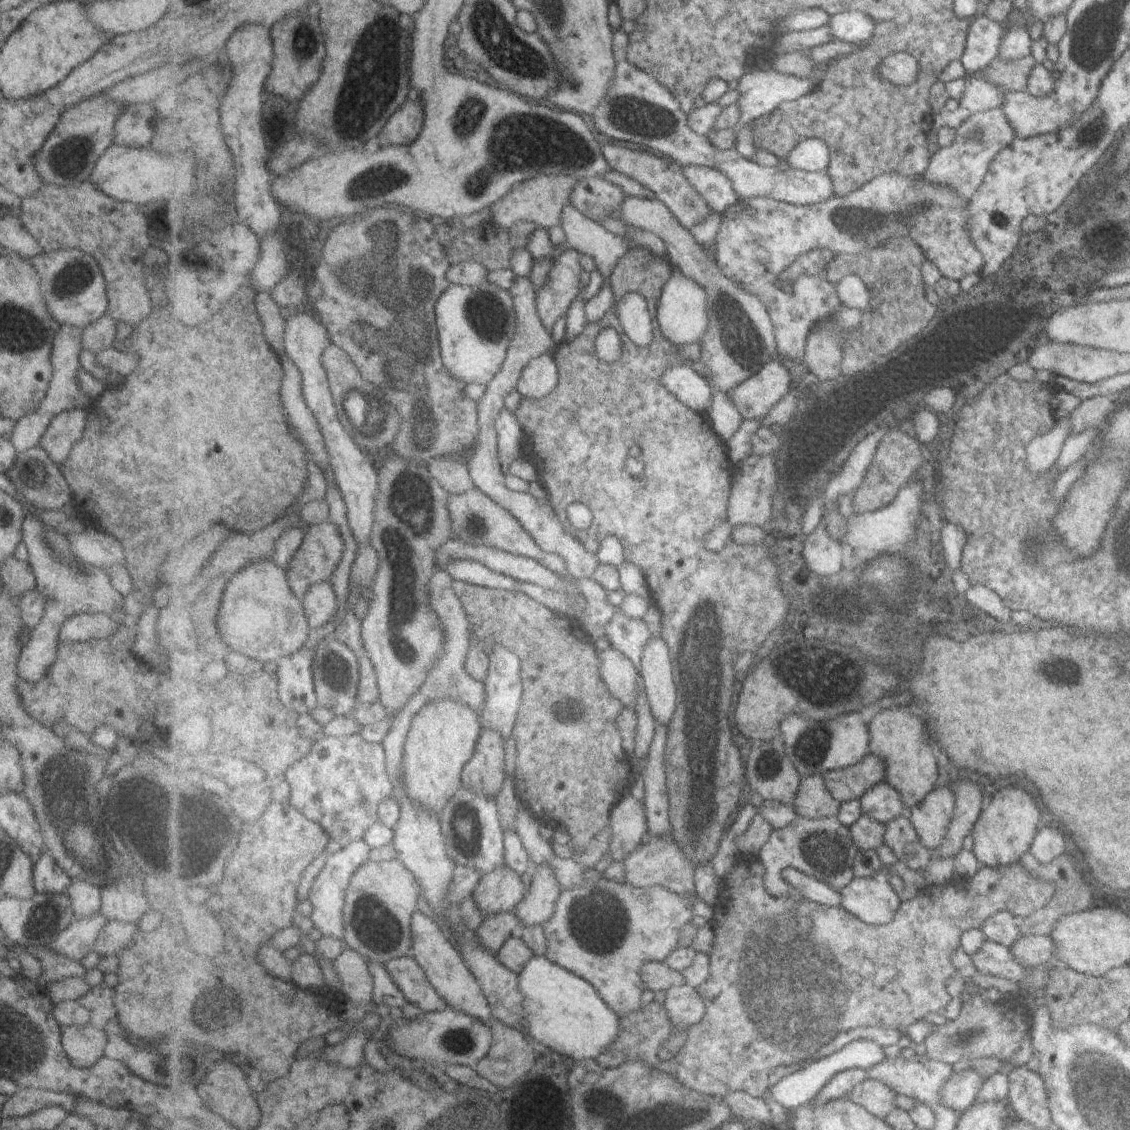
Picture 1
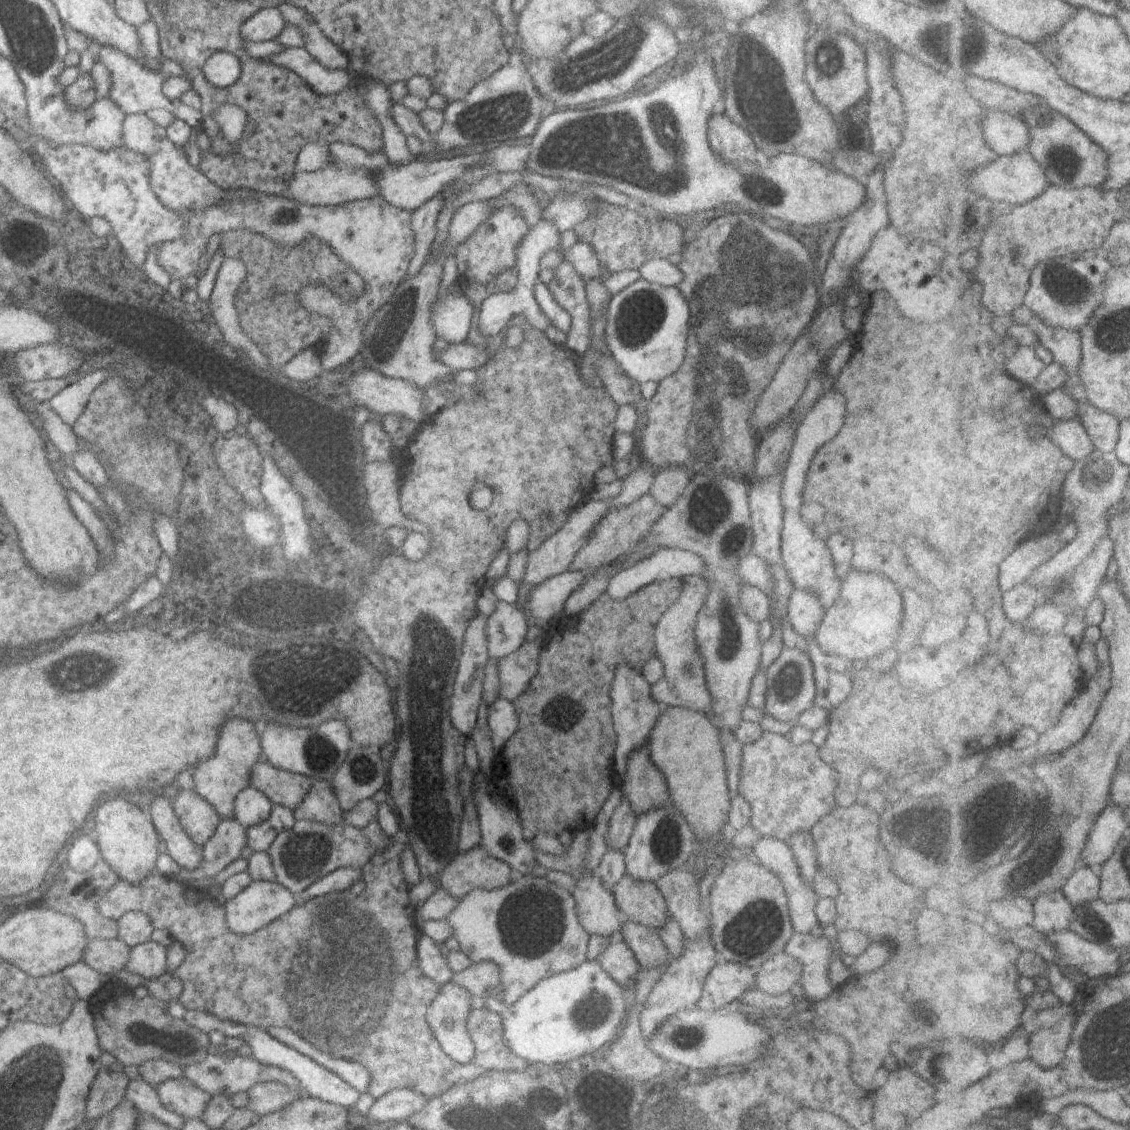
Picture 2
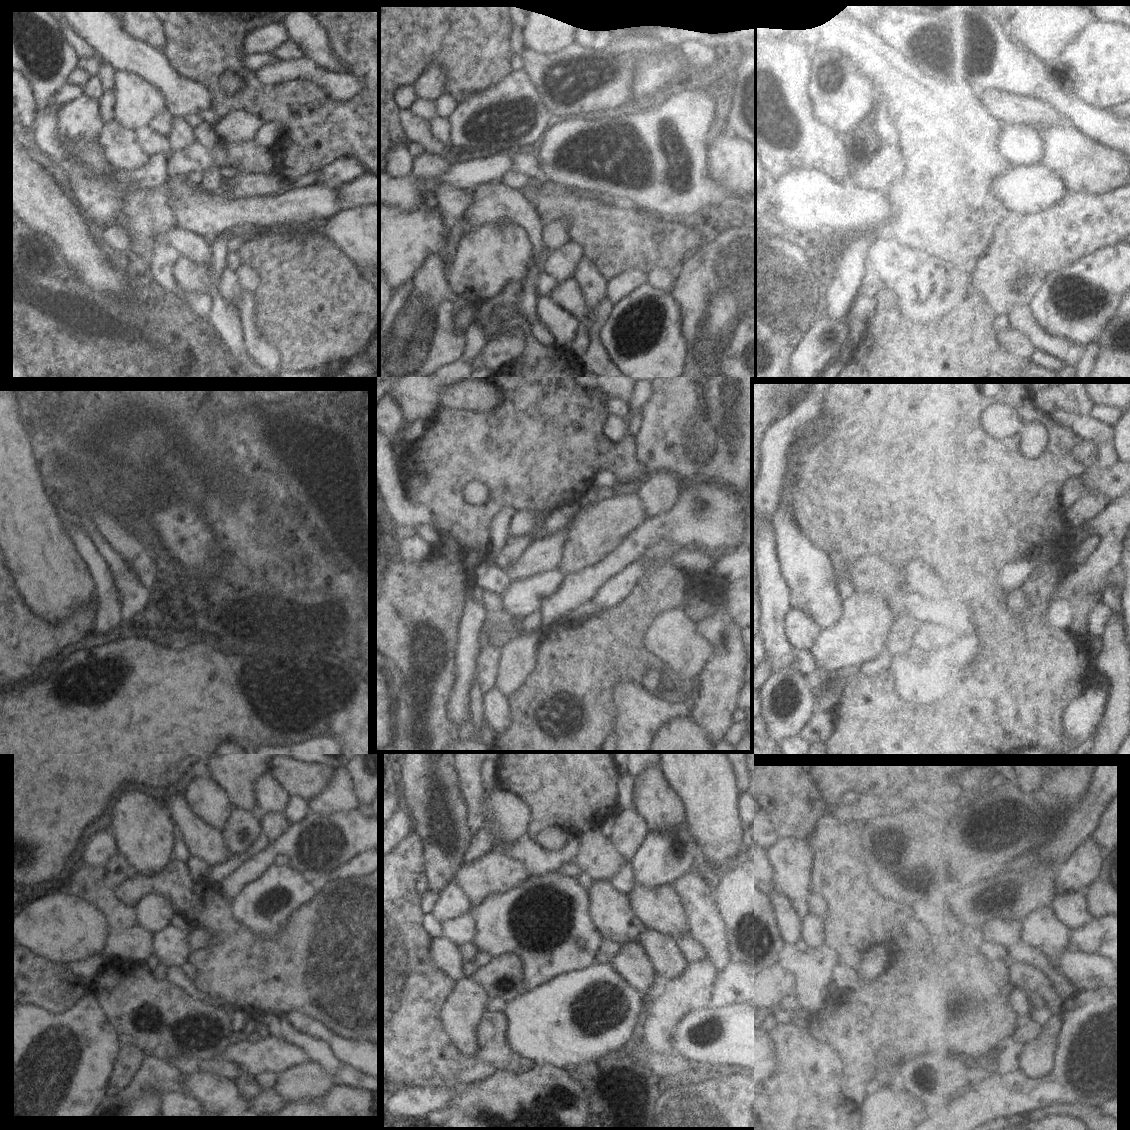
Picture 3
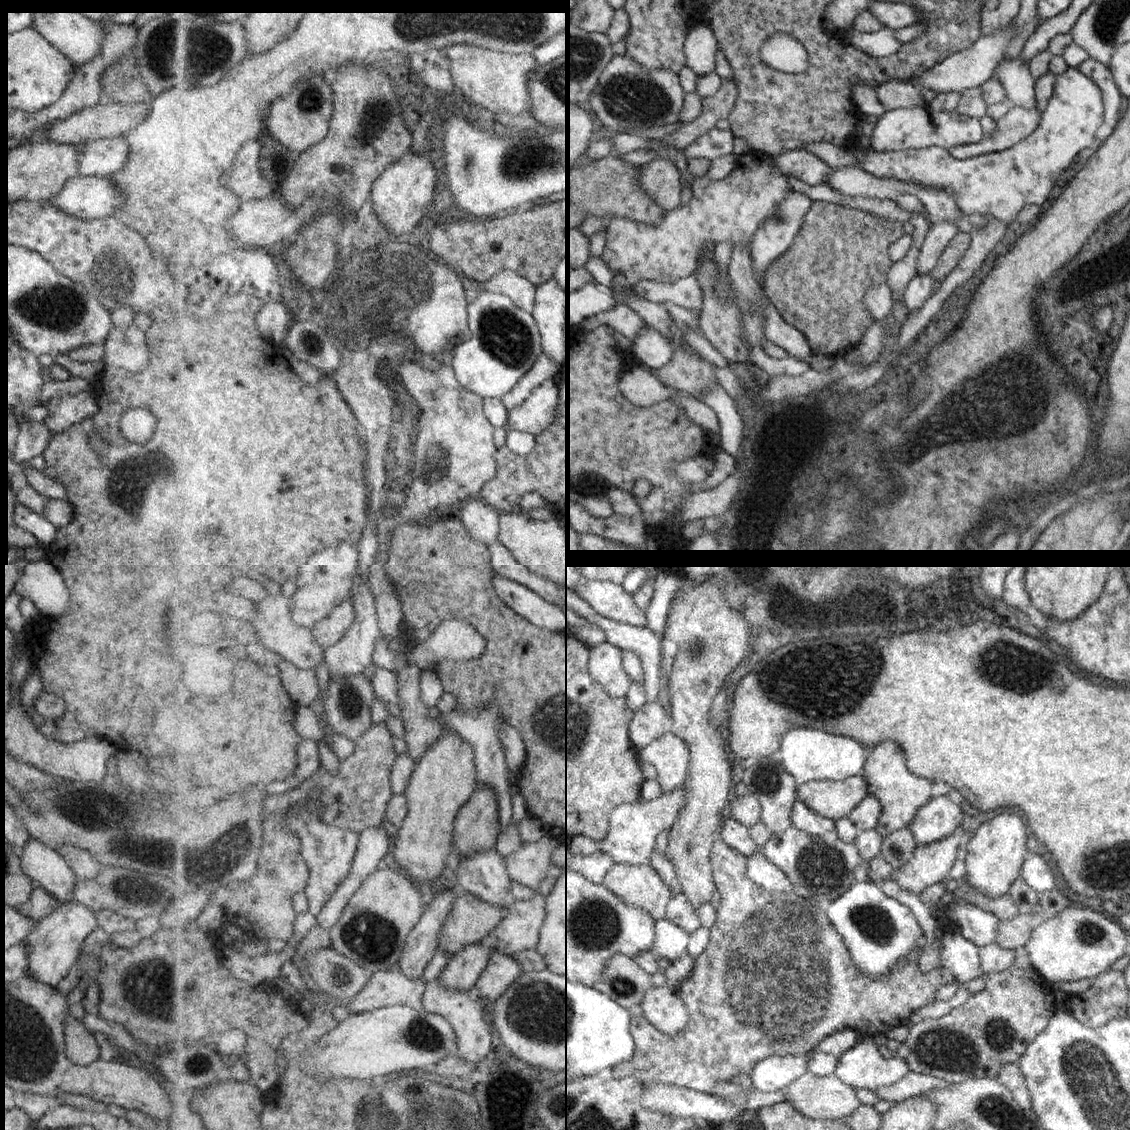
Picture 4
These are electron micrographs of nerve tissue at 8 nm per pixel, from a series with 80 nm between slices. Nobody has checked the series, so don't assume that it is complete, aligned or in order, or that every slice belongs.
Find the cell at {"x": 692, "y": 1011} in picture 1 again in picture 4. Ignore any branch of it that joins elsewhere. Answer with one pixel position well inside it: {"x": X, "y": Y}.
{"x": 662, "y": 1009}

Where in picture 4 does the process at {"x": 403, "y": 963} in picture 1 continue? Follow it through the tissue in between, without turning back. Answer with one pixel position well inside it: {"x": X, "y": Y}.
{"x": 391, "y": 987}

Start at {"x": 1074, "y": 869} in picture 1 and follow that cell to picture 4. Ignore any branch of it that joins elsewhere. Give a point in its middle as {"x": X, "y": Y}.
{"x": 1011, "y": 934}

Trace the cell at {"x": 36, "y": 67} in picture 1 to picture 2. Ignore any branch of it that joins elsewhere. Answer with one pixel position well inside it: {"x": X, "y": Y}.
{"x": 1094, "y": 53}

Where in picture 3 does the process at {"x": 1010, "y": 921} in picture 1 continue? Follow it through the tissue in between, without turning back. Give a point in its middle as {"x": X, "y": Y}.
{"x": 155, "y": 912}

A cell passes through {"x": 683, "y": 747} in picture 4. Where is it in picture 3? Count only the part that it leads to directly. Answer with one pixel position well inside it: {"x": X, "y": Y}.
{"x": 468, "y": 758}

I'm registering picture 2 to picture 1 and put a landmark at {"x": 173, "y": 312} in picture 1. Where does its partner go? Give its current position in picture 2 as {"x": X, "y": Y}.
{"x": 956, "y": 312}

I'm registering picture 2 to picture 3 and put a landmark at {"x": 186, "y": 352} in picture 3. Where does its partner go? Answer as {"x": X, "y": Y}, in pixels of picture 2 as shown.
{"x": 174, "y": 340}

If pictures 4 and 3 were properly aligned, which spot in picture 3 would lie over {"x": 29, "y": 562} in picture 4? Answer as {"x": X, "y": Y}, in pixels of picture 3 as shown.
{"x": 1106, "y": 557}

